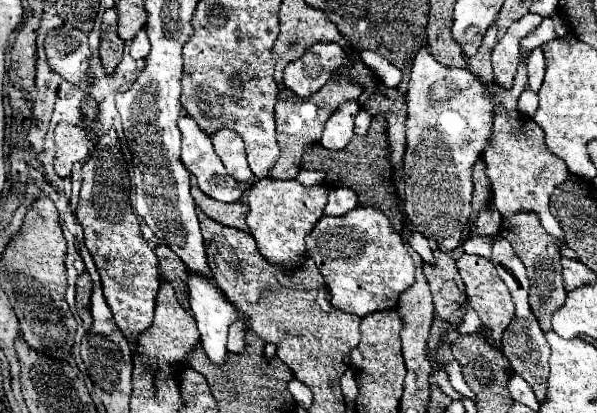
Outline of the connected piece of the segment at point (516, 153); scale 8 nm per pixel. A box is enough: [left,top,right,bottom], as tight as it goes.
[484,108,570,238]

